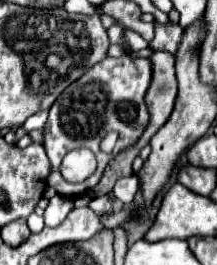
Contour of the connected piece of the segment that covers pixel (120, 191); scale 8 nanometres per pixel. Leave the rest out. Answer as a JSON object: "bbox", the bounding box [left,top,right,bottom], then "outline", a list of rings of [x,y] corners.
{"bbox":[113,174,139,204],"outline":[[[133,174],[133,176],[125,176],[125,178],[119,178],[113,186],[113,194],[117,200],[121,200],[123,204],[129,204],[133,202],[133,196],[139,188],[139,178]]]}

